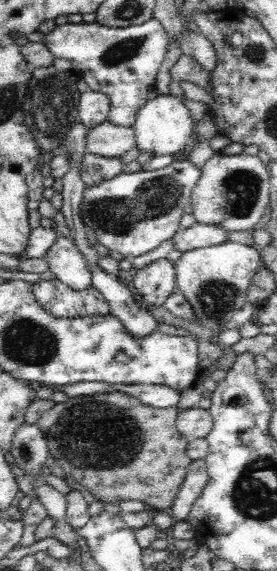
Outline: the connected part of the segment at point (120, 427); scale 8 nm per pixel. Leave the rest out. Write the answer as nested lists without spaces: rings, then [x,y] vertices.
[[[120,391],[69,397],[67,401],[55,403],[45,411],[37,426],[48,441],[49,455],[55,458],[63,472],[74,478],[79,485],[86,488],[104,505],[121,504],[123,501],[140,501],[147,508],[163,511],[172,507],[192,459],[186,454],[187,438],[176,428],[178,409],[176,406],[167,409],[155,409],[143,405],[134,397]]]

